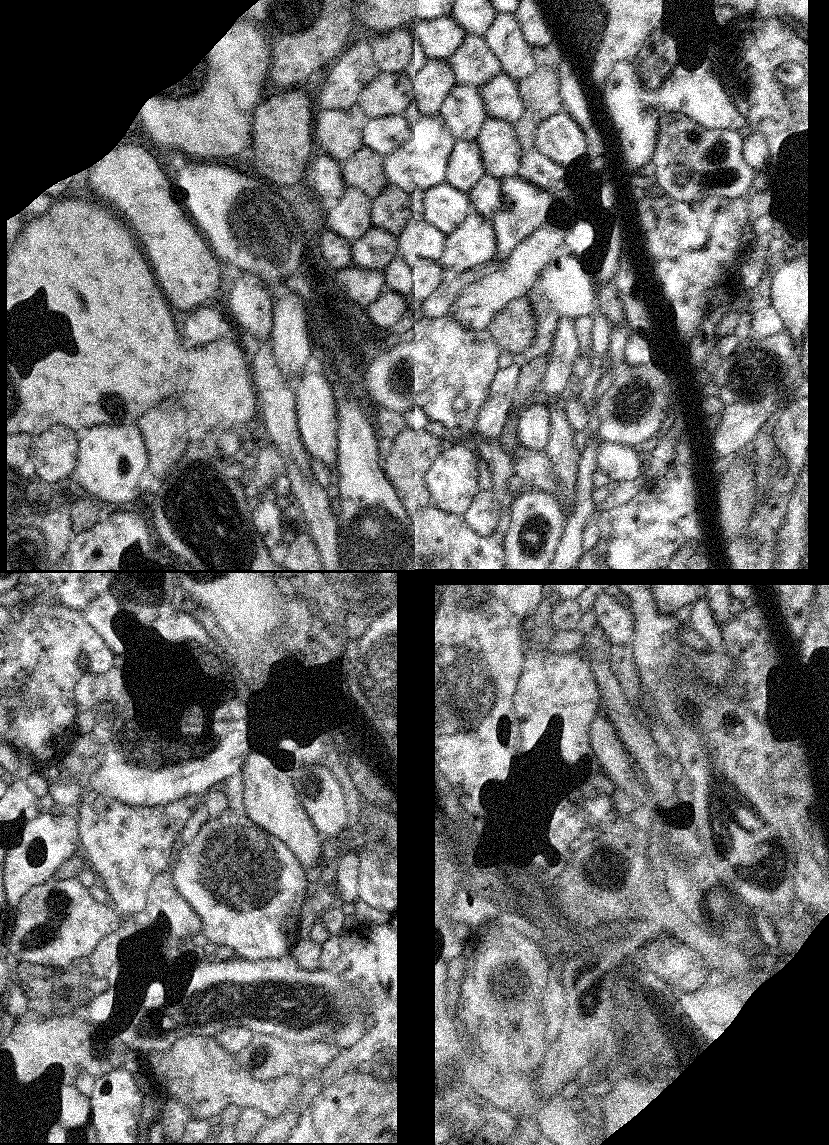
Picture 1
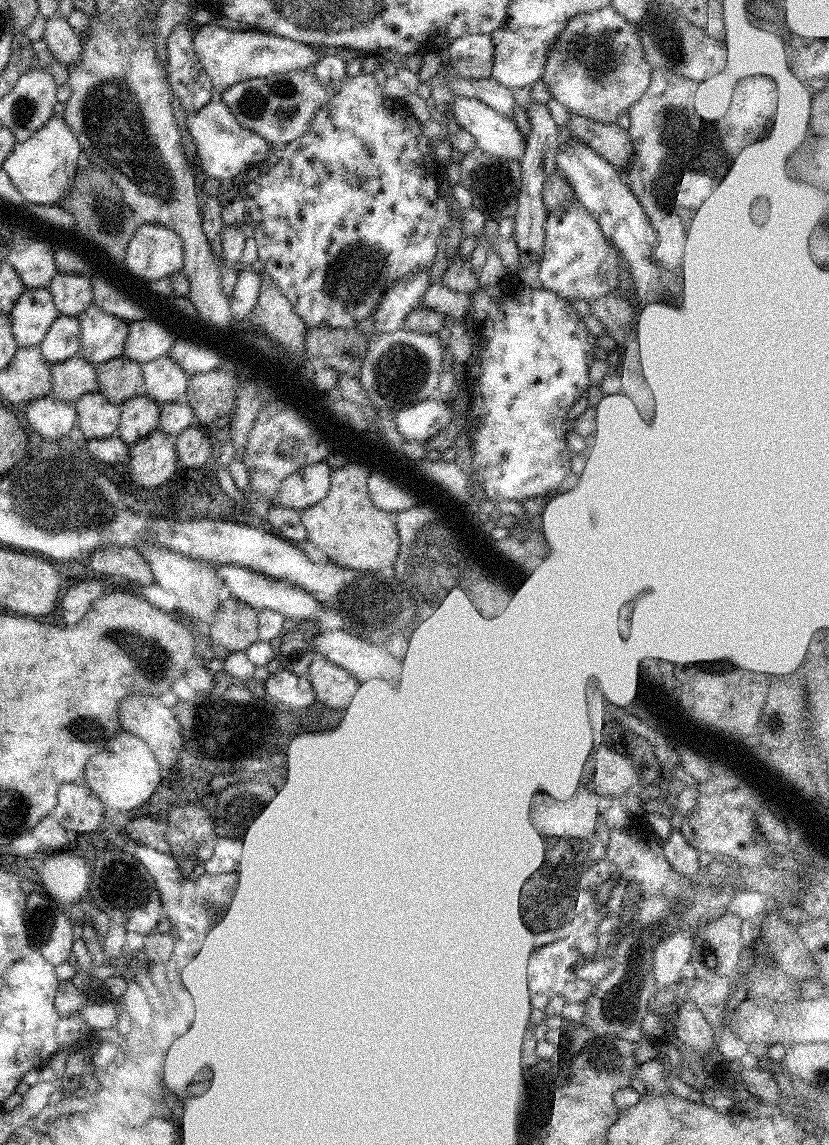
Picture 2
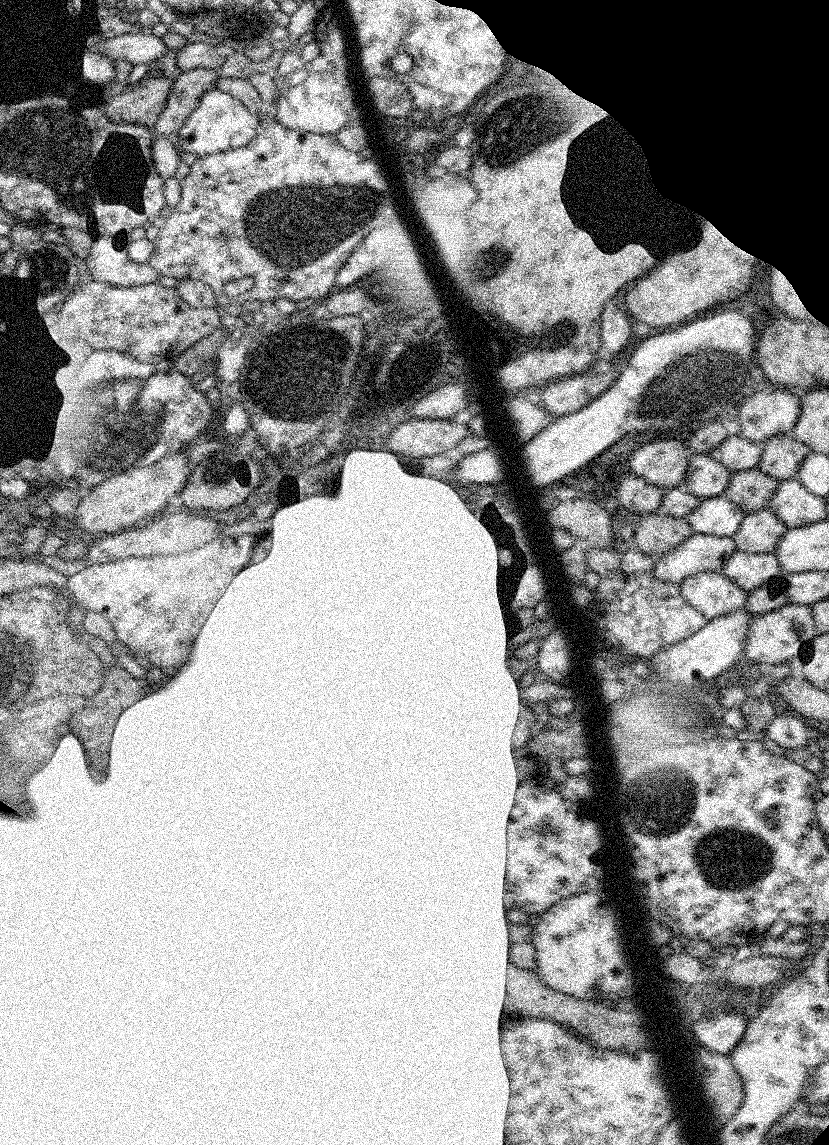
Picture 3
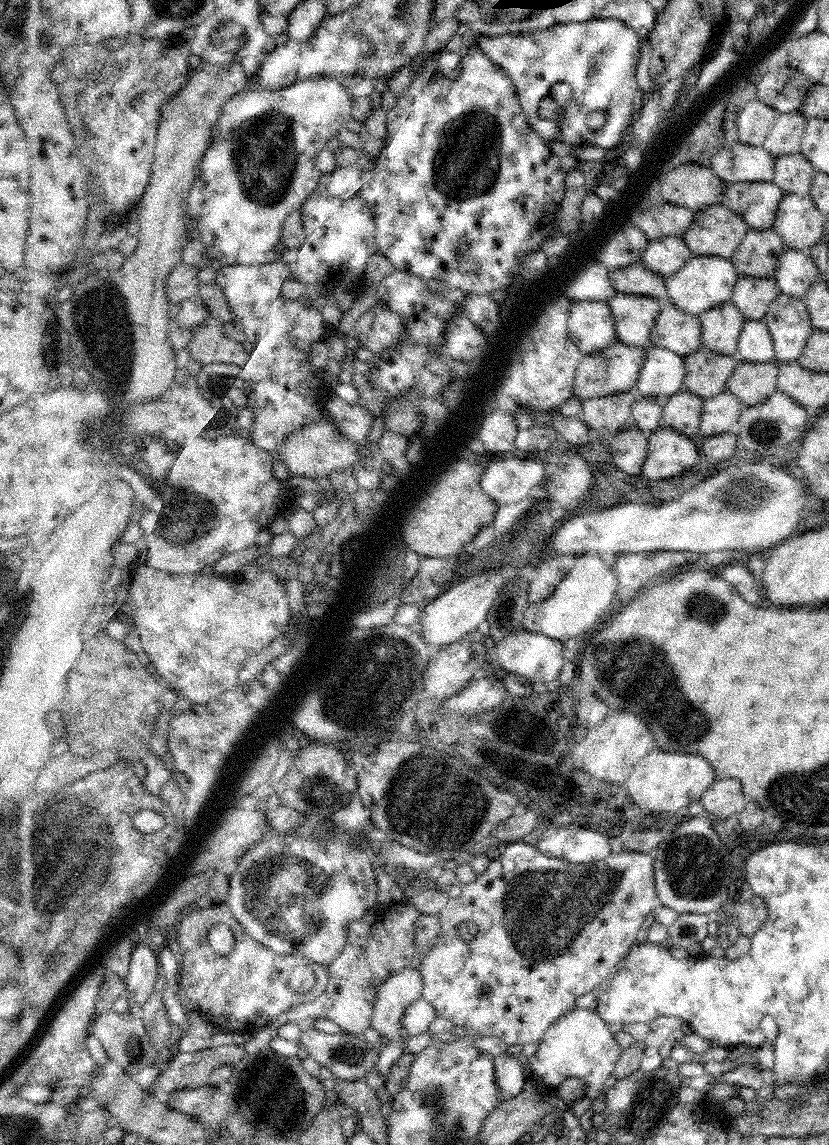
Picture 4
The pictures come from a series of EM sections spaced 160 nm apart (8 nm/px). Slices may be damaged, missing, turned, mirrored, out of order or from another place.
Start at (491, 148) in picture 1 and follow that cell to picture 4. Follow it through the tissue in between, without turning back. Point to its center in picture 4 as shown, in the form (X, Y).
(666, 220)

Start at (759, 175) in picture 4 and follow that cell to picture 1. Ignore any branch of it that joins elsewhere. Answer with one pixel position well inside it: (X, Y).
(503, 38)

